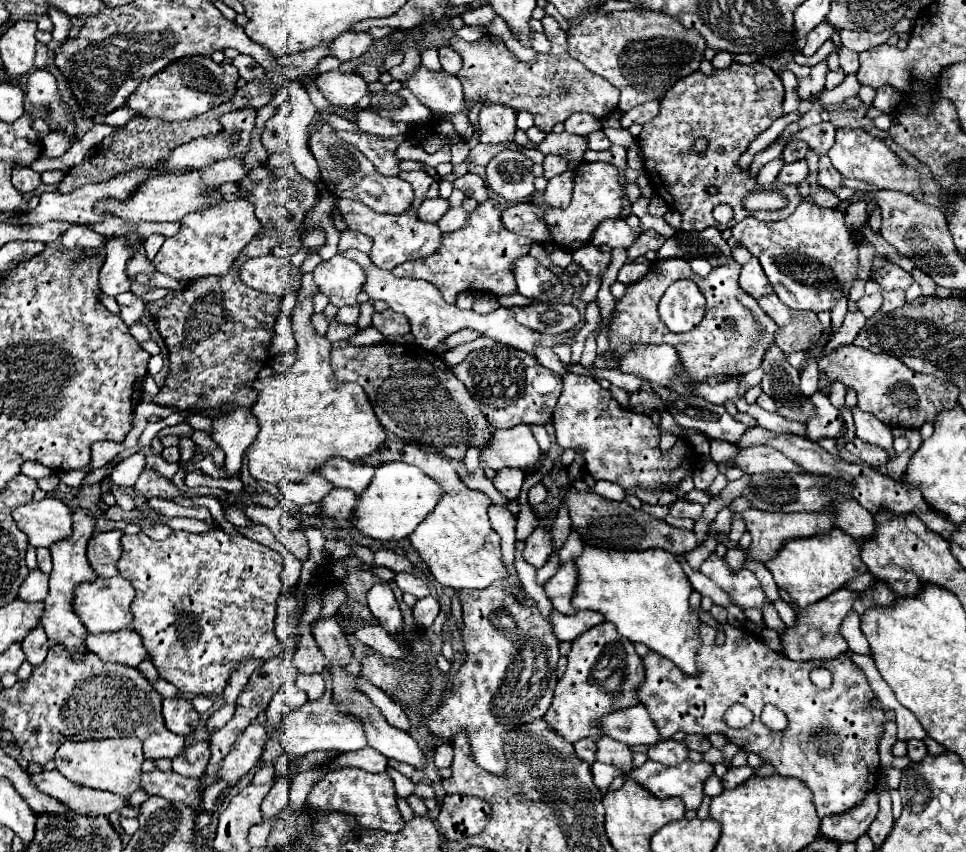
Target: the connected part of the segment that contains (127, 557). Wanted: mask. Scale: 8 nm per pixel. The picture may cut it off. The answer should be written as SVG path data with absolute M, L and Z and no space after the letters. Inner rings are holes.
M208 530L202 534L174 532L160 542L144 534L124 534L120 544L122 556L118 560L118 574L136 590L130 606L134 616L130 628L142 636L144 648L158 674L172 682L182 694L218 696L224 692L234 664L244 658L270 660L282 652L282 642L276 634L282 558L274 550L244 536L230 536L222 530Z

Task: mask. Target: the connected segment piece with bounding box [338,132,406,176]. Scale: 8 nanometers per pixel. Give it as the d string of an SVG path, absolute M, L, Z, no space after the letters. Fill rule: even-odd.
M338 132L338 136L342 140L354 144L362 154L366 154L380 174L398 176L400 160L396 158L396 148L400 146L402 140L406 140L404 134L400 134L396 138L380 138L380 136L362 134L362 132Z

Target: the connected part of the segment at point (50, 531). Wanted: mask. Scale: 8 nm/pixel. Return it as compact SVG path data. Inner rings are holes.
M58 498L28 502L24 506L12 508L10 514L34 548L48 548L56 540L68 538L68 534L72 534L72 512Z

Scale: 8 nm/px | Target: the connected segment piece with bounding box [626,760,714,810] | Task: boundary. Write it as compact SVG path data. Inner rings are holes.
M646 760L640 768L632 768L630 774L626 774L626 780L634 780L656 798L678 796L688 810L698 810L704 798L702 784L712 772L712 764L704 760L698 764L684 760L678 766L664 766L660 762Z

